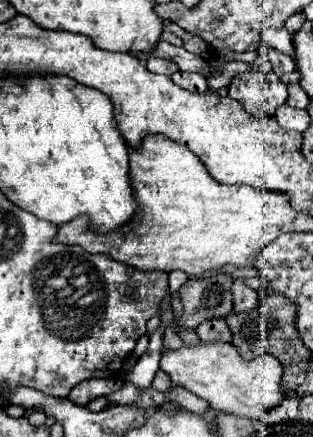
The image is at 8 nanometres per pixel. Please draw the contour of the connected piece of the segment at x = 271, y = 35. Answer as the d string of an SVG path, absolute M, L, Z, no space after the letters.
M264 29L262 31L262 37L268 45L272 45L274 49L282 51L282 53L288 53L288 55L294 55L294 45L292 45L292 37L286 29Z

